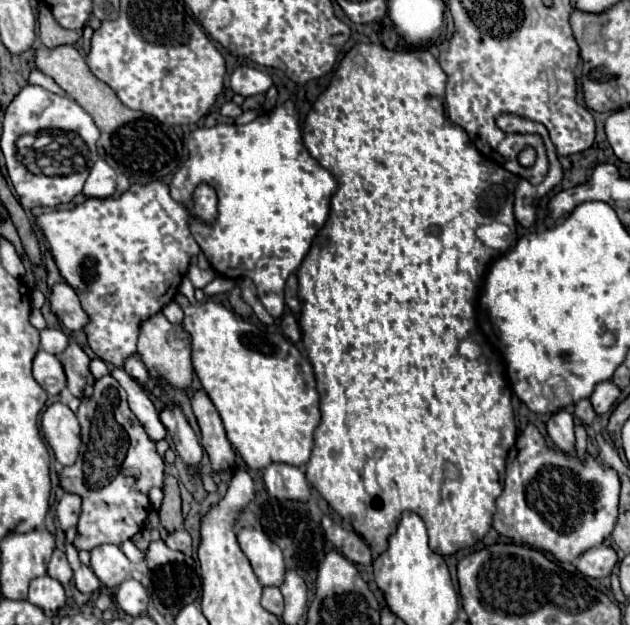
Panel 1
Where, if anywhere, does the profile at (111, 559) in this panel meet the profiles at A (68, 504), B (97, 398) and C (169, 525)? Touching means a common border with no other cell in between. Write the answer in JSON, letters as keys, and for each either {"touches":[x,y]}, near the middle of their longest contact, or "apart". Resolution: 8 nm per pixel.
{"A":"apart","B":{"touches":[105,543]},"C":"apart"}

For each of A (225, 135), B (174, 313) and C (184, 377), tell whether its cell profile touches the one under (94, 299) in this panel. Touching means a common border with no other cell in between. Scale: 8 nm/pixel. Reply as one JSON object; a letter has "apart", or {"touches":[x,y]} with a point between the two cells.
{"A":{"touches":[191,206]},"B":{"touches":[168,302]},"C":{"touches":[139,326]}}

